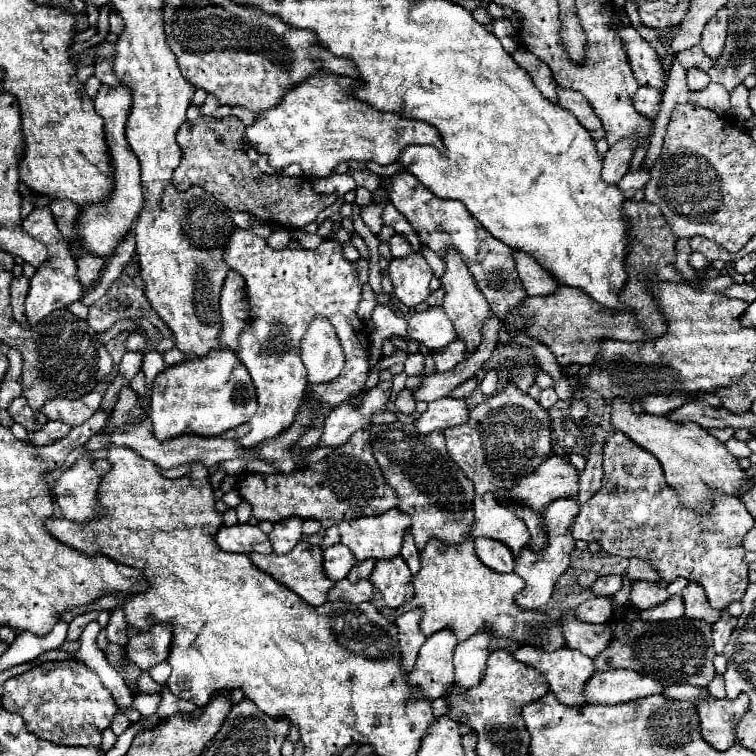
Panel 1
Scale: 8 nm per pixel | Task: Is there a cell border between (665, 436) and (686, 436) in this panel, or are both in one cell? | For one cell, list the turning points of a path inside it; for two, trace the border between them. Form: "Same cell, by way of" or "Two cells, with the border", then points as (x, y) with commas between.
Same cell, by way of (677, 433)

